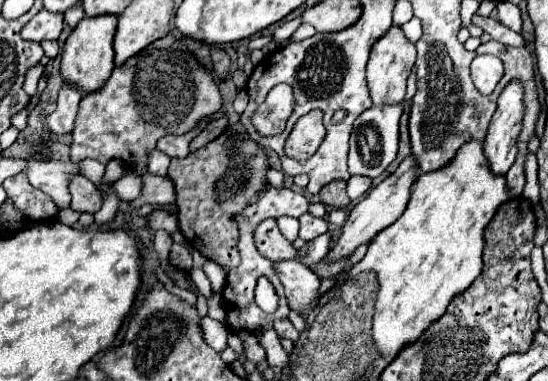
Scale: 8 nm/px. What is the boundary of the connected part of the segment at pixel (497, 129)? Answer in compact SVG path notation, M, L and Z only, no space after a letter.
M509 83L499 97L497 111L489 123L487 137L483 141L483 153L495 175L505 175L517 155L517 137L521 133L521 87Z

